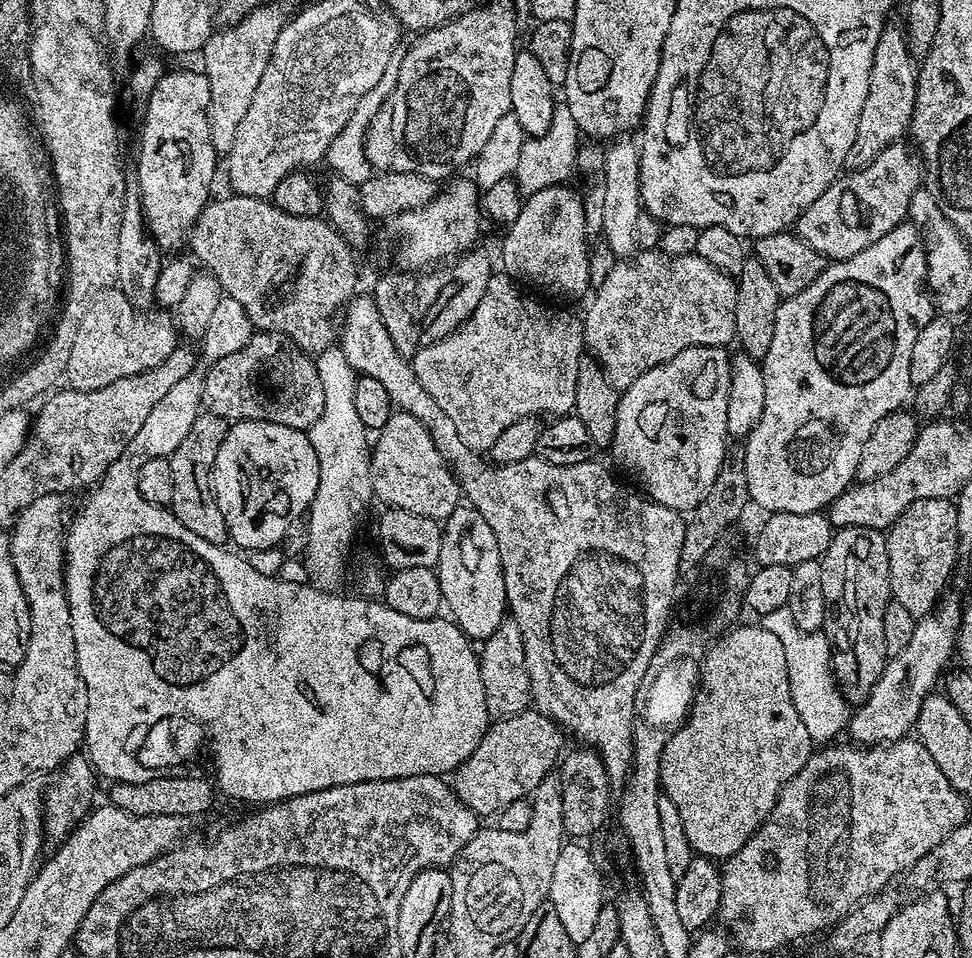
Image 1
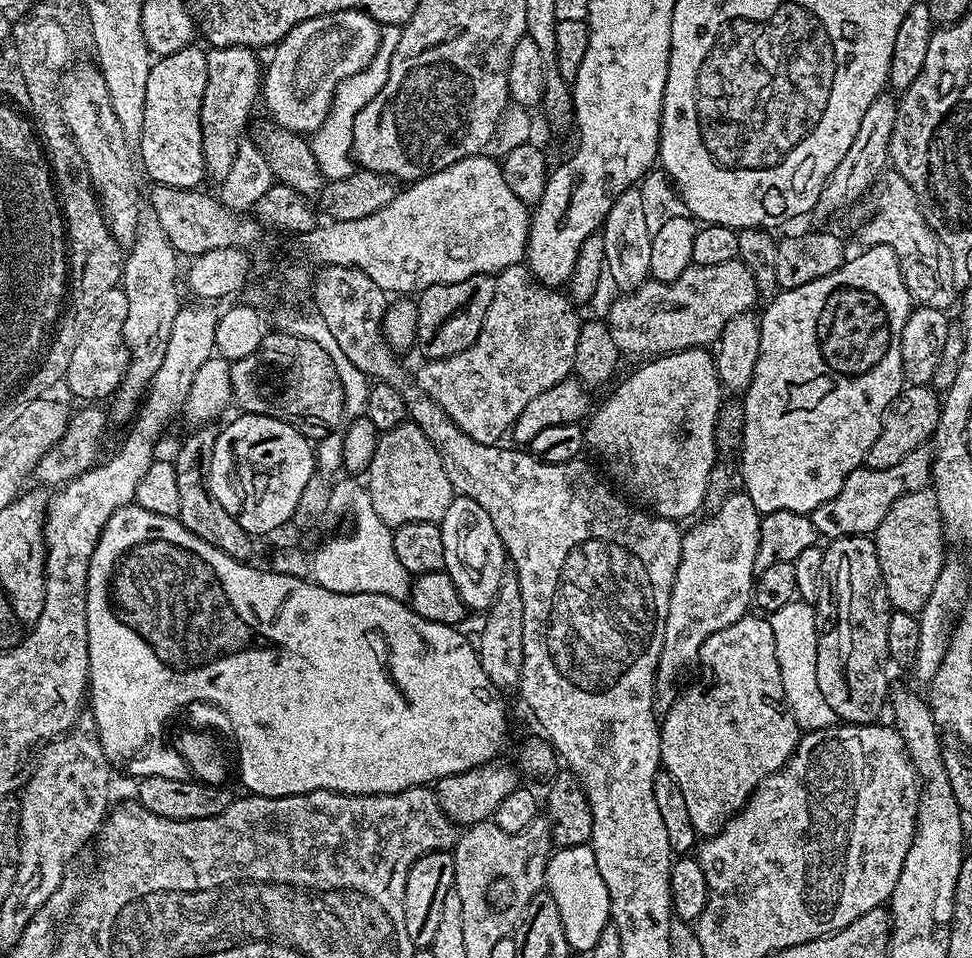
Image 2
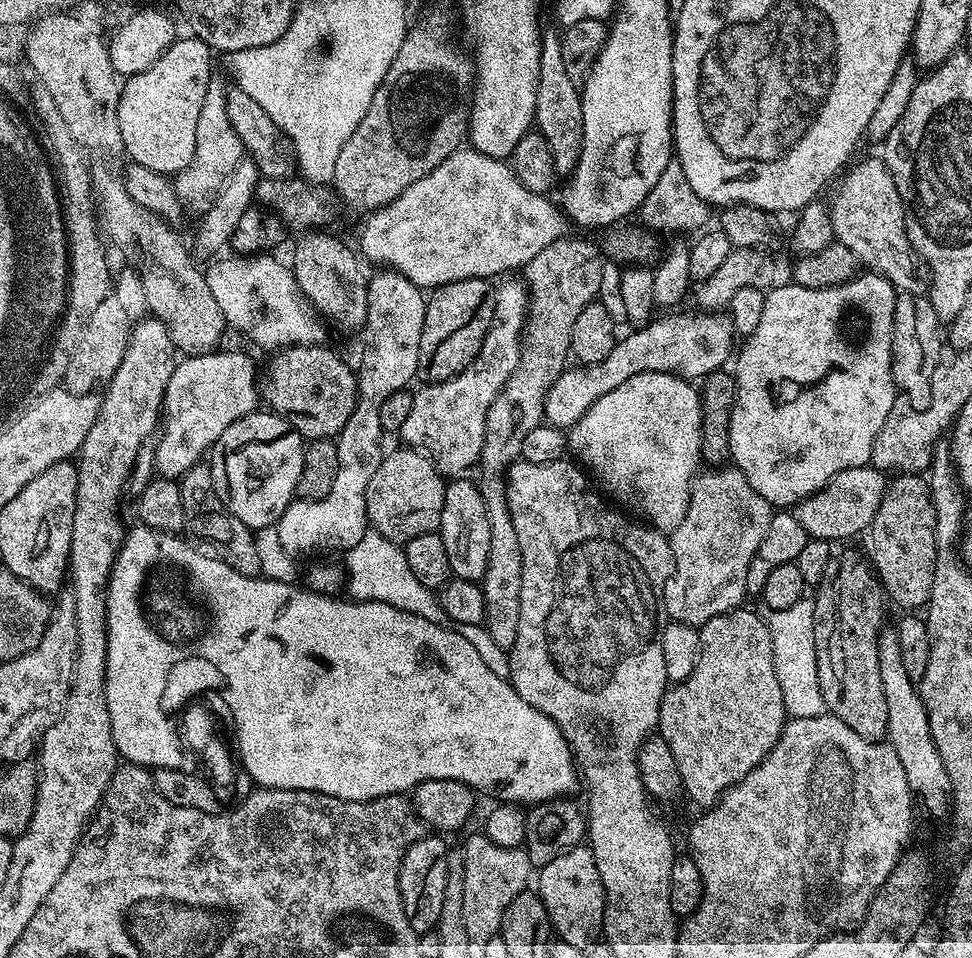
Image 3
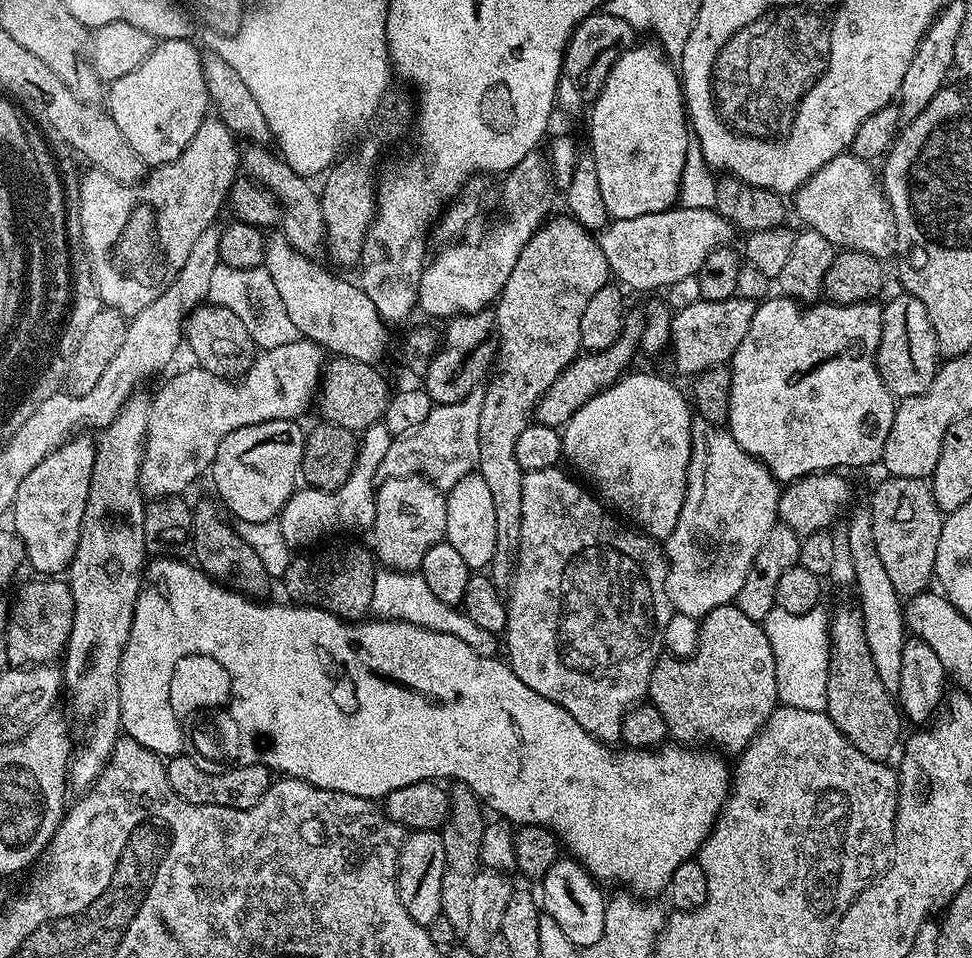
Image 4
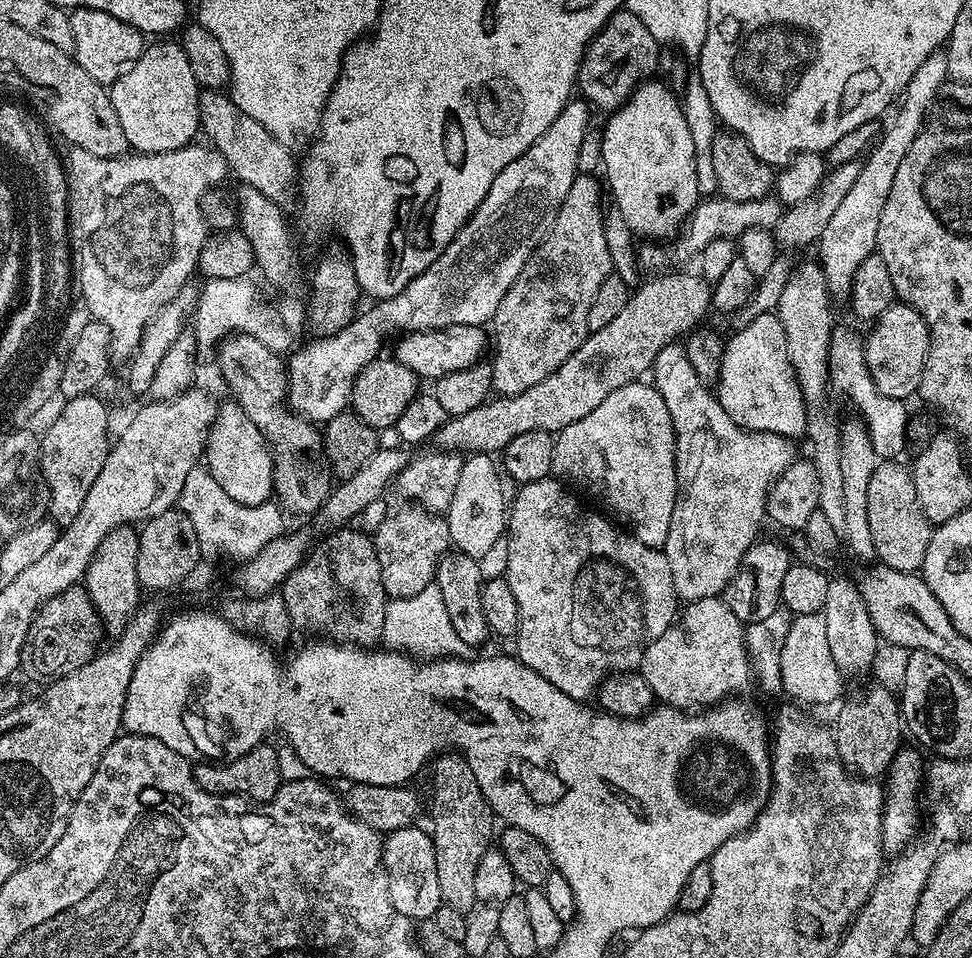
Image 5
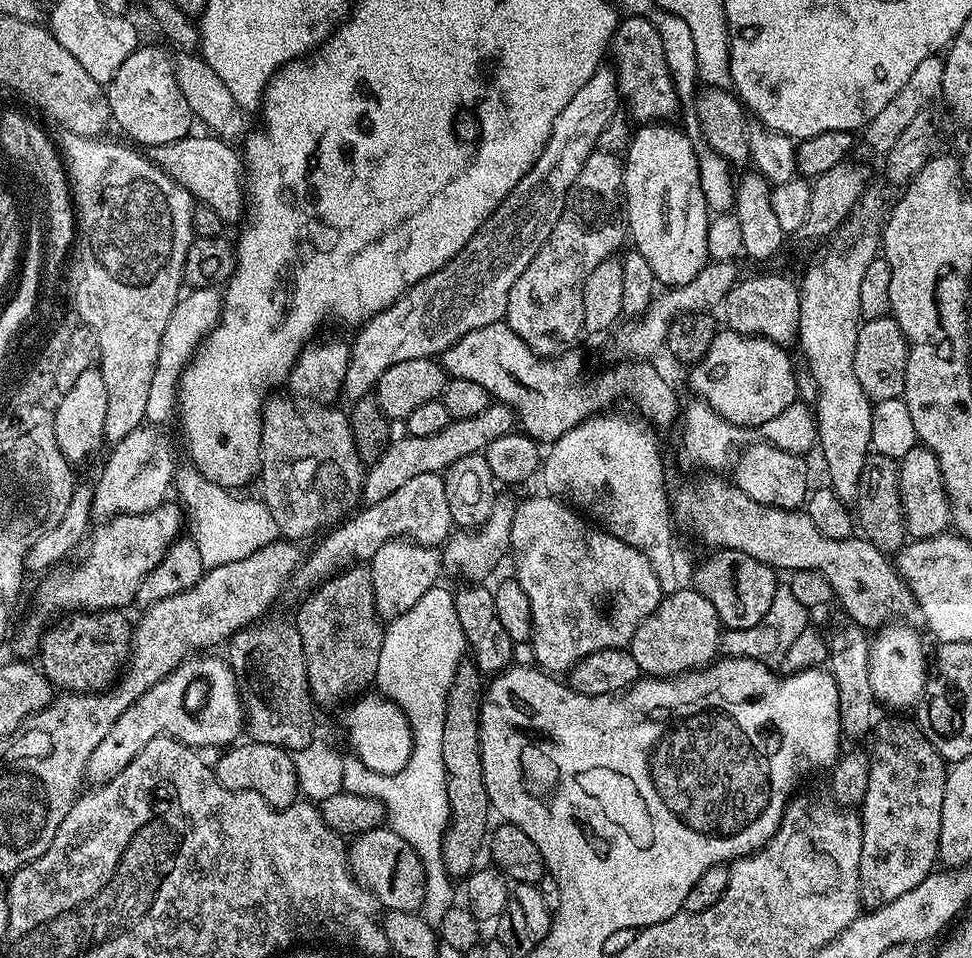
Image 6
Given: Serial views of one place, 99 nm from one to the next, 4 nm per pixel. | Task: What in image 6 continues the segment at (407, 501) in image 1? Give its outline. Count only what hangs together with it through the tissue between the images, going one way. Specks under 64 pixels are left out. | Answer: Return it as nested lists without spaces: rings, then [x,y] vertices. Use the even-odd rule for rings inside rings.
[[[397,538],[378,546],[378,554],[374,554],[370,561],[374,598],[376,599],[376,613],[381,621],[391,622],[410,606],[418,603],[418,598],[426,594],[426,590],[437,587],[436,580],[442,573],[442,556],[435,547],[427,544],[416,544],[407,538]]]

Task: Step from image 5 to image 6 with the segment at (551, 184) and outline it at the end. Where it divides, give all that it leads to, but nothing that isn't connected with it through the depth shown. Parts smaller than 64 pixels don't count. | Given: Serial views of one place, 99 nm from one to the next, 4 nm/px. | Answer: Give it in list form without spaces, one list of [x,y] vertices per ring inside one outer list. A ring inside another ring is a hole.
[[[602,66],[592,75],[590,82],[586,82],[586,86],[582,86],[582,90],[578,90],[578,94],[570,98],[570,102],[566,102],[566,110],[558,114],[554,130],[538,162],[534,162],[534,166],[524,175],[522,182],[514,186],[514,190],[497,206],[494,214],[490,214],[488,221],[472,235],[470,242],[466,242],[462,251],[450,262],[446,262],[446,266],[419,280],[390,307],[384,308],[379,314],[364,322],[357,331],[361,332],[357,334],[356,341],[353,339],[350,344],[348,369],[342,389],[343,399],[355,402],[369,395],[375,389],[376,379],[386,370],[390,370],[390,366],[398,366],[398,362],[439,357],[472,330],[499,324],[504,320],[504,311],[514,282],[518,282],[518,278],[524,273],[526,266],[534,262],[534,256],[538,254],[538,250],[542,250],[550,234],[554,234],[554,226],[558,226],[562,218],[570,186],[574,186],[586,158],[590,158],[590,154],[597,151],[596,143],[602,130],[610,127],[617,115],[616,107],[621,107],[621,104],[622,97],[619,88],[616,87],[615,71],[611,67]]]

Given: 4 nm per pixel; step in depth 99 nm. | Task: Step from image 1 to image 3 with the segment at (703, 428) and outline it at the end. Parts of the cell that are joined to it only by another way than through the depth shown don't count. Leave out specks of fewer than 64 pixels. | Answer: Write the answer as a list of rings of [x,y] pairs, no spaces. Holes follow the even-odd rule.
[[[642,373],[627,379],[622,386],[615,387],[594,402],[568,432],[569,453],[577,461],[584,460],[580,462],[589,473],[596,472],[600,479],[599,487],[609,497],[612,495],[617,505],[625,504],[629,513],[637,512],[641,521],[665,534],[678,530],[678,526],[682,526],[682,518],[686,518],[692,481],[702,468],[701,446],[702,406],[699,387],[691,379],[670,373]]]

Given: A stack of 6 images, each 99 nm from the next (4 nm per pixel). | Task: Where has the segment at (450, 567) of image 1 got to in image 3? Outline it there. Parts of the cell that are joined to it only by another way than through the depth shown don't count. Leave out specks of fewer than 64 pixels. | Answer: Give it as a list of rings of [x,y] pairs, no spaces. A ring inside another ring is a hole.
[[[452,478],[445,483],[444,505],[438,531],[446,546],[446,558],[450,558],[453,577],[480,582],[484,579],[490,558],[490,518],[486,518],[486,502],[482,498],[479,487],[464,479],[468,478]]]

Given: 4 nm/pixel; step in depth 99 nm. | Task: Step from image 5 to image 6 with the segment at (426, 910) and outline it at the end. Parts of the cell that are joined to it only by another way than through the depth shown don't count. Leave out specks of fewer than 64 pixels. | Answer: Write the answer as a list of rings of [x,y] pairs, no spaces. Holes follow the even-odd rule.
[[[381,826],[366,830],[348,844],[348,866],[352,877],[371,892],[385,909],[416,912],[424,902],[424,863],[419,854],[394,830]]]

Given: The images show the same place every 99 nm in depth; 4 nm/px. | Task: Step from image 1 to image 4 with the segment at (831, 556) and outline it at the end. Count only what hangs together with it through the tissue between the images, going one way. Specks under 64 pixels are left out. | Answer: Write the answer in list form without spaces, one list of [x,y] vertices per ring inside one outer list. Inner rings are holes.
[[[859,607],[840,608],[836,613],[831,613],[828,622],[828,642],[828,649],[832,655],[826,678],[828,716],[834,722],[834,726],[842,730],[845,738],[858,750],[862,750],[862,754],[875,760],[887,761],[888,755],[892,751],[897,751],[902,740],[902,713],[893,693],[888,692],[886,686],[882,686],[882,678],[878,678],[874,658],[870,658],[870,646],[866,643],[866,630]]]

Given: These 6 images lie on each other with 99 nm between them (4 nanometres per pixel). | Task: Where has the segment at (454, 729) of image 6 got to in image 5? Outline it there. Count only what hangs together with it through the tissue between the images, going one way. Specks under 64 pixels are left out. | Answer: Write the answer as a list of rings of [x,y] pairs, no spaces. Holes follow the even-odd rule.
[[[448,750],[437,755],[431,768],[430,835],[434,842],[434,854],[438,858],[438,890],[443,903],[467,914],[478,904],[474,894],[474,877],[478,871],[478,861],[494,840],[494,813],[482,794],[482,786],[478,786],[478,778],[474,778],[474,770],[470,770],[468,759],[461,756],[459,751]]]

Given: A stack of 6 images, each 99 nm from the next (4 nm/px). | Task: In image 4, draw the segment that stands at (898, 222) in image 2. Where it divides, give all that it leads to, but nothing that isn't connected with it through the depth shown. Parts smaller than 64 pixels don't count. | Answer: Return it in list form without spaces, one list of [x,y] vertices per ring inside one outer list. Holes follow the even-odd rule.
[[[851,154],[835,156],[796,189],[796,212],[811,231],[822,234],[844,250],[865,252],[877,260],[887,261],[896,246],[896,223],[881,181],[872,173],[869,161]]]

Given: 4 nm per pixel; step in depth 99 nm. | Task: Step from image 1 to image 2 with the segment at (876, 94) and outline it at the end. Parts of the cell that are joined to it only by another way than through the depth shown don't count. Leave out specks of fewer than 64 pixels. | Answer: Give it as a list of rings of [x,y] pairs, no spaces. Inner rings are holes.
[[[881,94],[870,102],[869,109],[862,117],[862,126],[858,126],[858,134],[850,150],[846,150],[846,158],[838,162],[834,174],[826,182],[822,194],[818,194],[818,202],[810,213],[811,219],[828,220],[835,212],[854,203],[864,191],[871,189],[881,179],[882,173],[889,167],[888,151],[890,150],[890,134],[894,134],[894,122],[896,121],[896,109],[898,100],[895,95]]]

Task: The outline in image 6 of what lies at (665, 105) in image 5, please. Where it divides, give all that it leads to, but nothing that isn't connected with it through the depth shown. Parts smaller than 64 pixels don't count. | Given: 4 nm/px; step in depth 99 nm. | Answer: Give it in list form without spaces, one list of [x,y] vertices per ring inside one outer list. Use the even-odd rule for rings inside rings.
[[[648,122],[631,133],[626,149],[626,159],[623,161],[624,166],[624,211],[626,213],[626,232],[633,240],[634,248],[643,254],[646,261],[650,262],[650,267],[656,275],[657,281],[661,285],[677,288],[688,282],[694,282],[703,268],[709,264],[710,257],[707,248],[707,234],[710,221],[710,211],[706,204],[706,198],[702,194],[702,185],[699,181],[698,158],[695,156],[694,146],[691,145],[690,138],[679,127],[671,128],[673,125],[668,122]]]

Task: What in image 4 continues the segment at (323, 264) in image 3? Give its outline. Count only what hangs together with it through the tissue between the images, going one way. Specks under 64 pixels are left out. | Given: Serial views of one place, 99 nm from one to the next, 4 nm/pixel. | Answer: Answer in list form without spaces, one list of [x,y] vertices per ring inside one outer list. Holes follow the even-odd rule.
[[[249,143],[242,152],[242,168],[256,183],[267,188],[276,195],[280,203],[282,213],[282,234],[294,250],[309,258],[321,255],[324,243],[324,223],[322,222],[322,206],[317,189],[311,188],[309,177],[299,176],[294,170],[290,170],[287,162],[275,151],[267,152],[267,147]],[[248,148],[248,149],[247,149]]]

